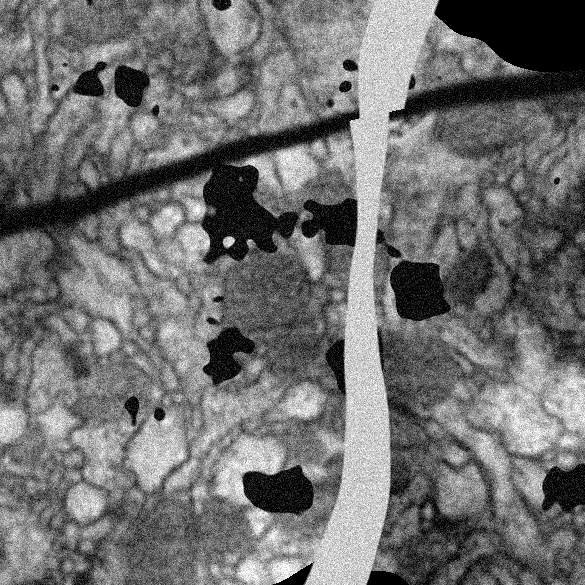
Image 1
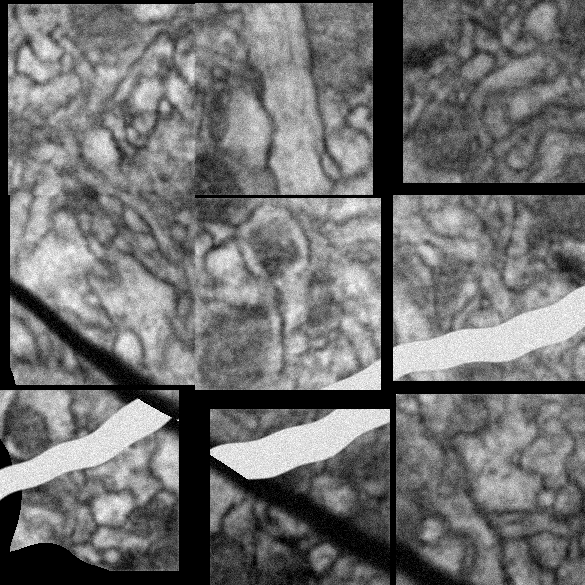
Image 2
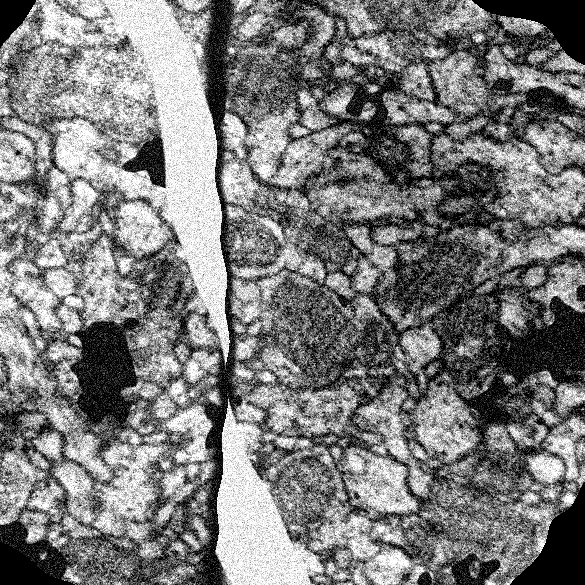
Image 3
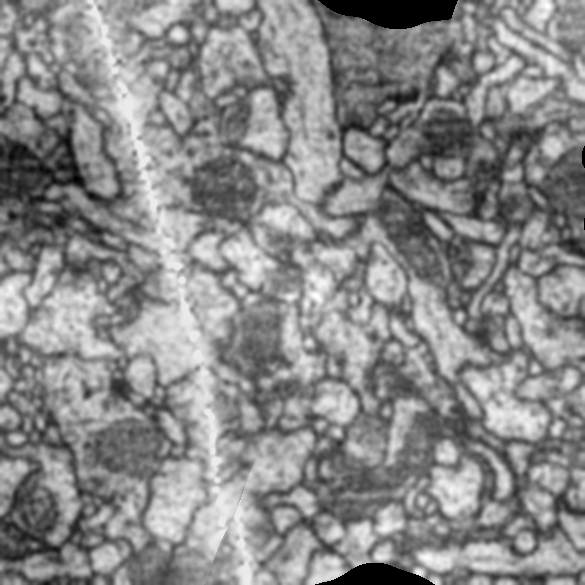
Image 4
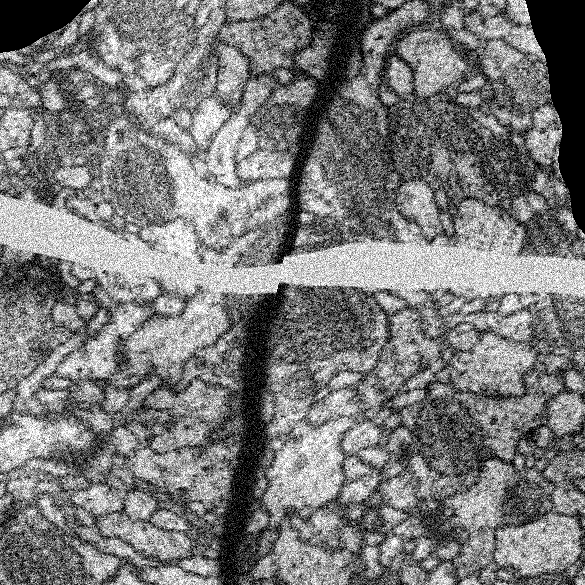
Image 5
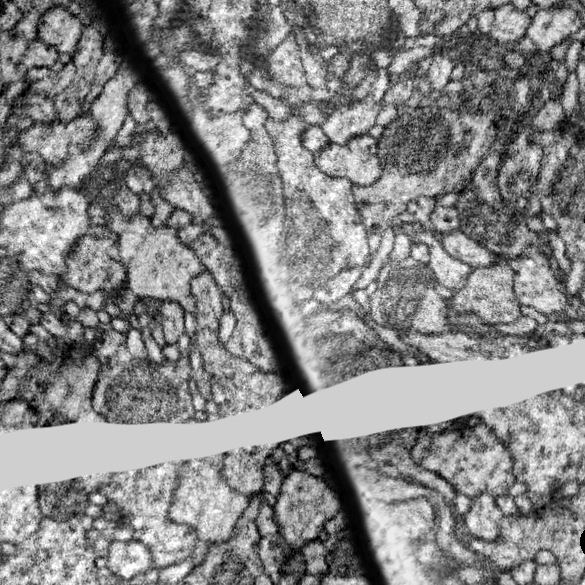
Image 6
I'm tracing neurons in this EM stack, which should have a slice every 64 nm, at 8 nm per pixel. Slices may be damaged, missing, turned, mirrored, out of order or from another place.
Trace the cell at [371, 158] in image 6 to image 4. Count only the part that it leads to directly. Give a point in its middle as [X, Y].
[366, 149]

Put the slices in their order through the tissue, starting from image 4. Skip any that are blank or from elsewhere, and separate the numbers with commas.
4, 2, 3, 1, 5, 6

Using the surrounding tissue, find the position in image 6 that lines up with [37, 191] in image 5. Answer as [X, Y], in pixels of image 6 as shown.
[435, 36]

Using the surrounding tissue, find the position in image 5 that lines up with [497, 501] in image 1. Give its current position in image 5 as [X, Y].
[427, 13]

